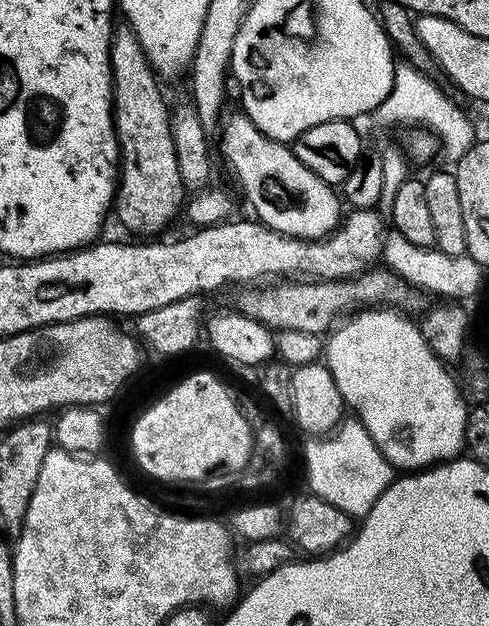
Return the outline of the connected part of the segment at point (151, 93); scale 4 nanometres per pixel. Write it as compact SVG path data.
M121 25L114 30L113 44L109 46L109 60L111 61L111 69L113 70L113 127L117 130L117 150L119 152L119 178L117 180L117 193L115 196L115 215L117 211L117 219L130 231L130 236L133 237L157 237L161 230L176 217L177 214L182 214L183 208L187 203L187 192L183 185L183 177L179 177L179 161L175 161L175 141L171 133L171 121L169 116L171 114L170 104L165 104L165 95L161 92L161 87L158 76L154 69L147 61L141 46L133 31L127 25Z

